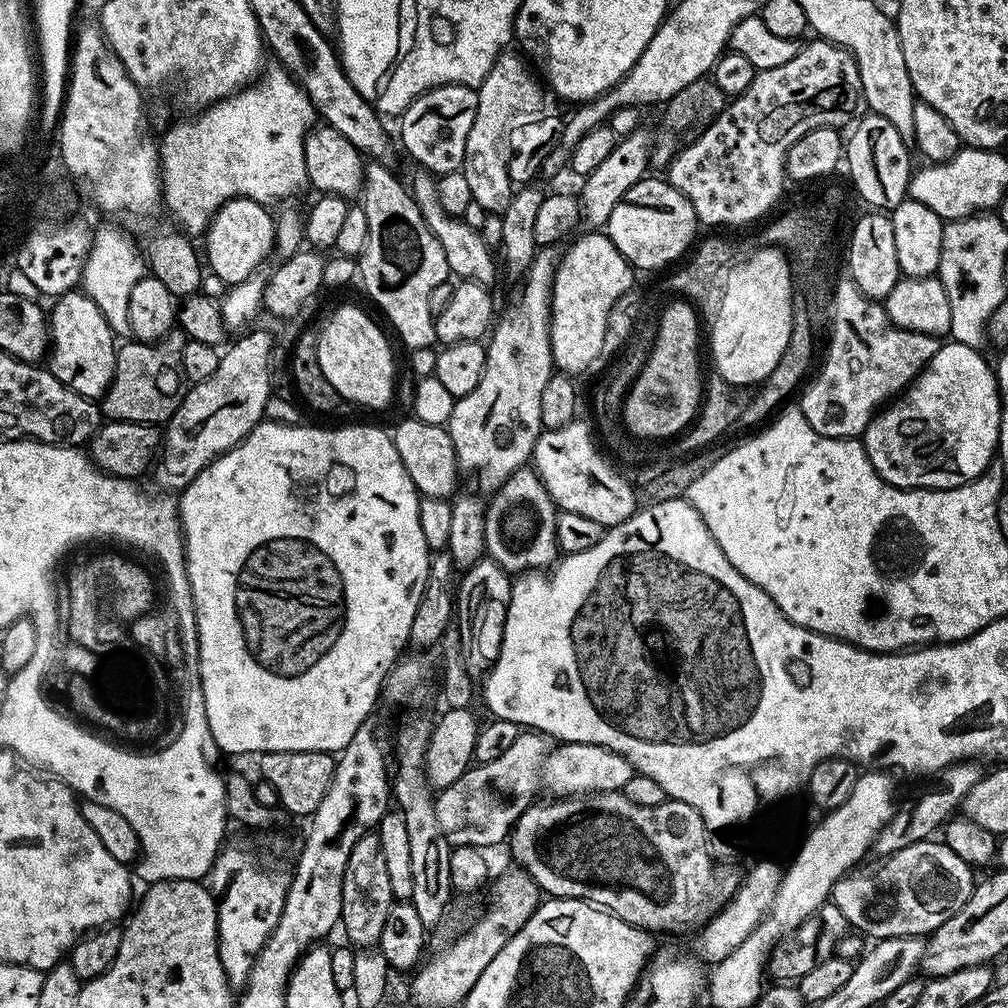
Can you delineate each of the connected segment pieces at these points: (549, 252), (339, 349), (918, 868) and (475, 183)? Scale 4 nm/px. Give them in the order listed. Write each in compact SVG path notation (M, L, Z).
M544 246L537 251L533 264L519 285L520 293L517 294L516 301L501 316L499 313L487 337L484 350L486 362L478 386L474 386L470 394L459 397L453 403L452 416L446 425L456 451L458 476L462 481L462 487L451 501L450 542L446 550L452 555L453 565L460 570L474 566L485 555L484 512L488 508L489 498L495 496L496 491L518 469L525 467L531 461L536 440L542 431L540 422L542 390L546 390L546 382L550 382L550 378L554 375L550 326L552 325L552 283L558 263L556 251L557 249L552 246Z
M344 304L319 333L318 366L322 366L322 374L326 374L330 386L338 390L341 401L348 403L349 400L364 408L386 407L392 400L392 387L396 384L396 364L383 330L362 309Z
M936 838L906 846L892 856L883 857L879 864L880 869L873 876L861 870L843 876L832 887L830 897L849 925L873 941L899 936L927 937L946 918L954 918L966 906L974 887L973 865L958 858L948 844Z
M506 50L499 54L495 60L495 65L489 74L477 88L479 94L478 111L475 114L474 123L470 128L470 135L466 142L466 154L464 155L461 172L469 183L473 203L484 209L489 215L500 216L507 210L514 193L514 185L509 178L509 140L510 134L517 131L521 125L529 125L535 120L540 120L545 115L544 91L541 86L533 80L533 73L524 66L525 59L515 51Z

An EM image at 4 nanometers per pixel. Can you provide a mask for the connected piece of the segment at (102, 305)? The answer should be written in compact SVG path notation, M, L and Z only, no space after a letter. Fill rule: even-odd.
M111 227L95 229L92 248L89 250L84 264L82 291L85 296L95 302L98 310L102 310L113 333L117 337L124 338L130 333L130 322L128 321L130 290L134 290L134 286L146 275L146 260L137 241L131 235L126 234L123 227Z

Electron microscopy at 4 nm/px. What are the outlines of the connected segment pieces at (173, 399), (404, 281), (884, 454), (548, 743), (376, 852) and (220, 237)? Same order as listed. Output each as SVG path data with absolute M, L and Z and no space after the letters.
M177 326L161 340L131 343L121 343L117 347L114 378L102 397L103 415L108 420L163 425L180 409L186 391L180 353L186 343L184 331Z
M372 162L365 167L364 170L364 186L362 189L362 207L366 214L366 226L368 233L366 234L366 246L363 252L358 257L358 280L359 283L364 283L364 288L368 291L368 296L377 304L384 312L385 316L390 320L393 328L400 336L401 340L407 345L407 349L422 349L433 347L437 343L436 339L436 324L434 317L434 307L432 308L432 295L436 292L436 287L443 282L444 279L449 279L448 263L446 262L446 254L442 254L442 242L438 242L438 238L430 230L430 226L426 226L424 215L418 210L418 206L414 202L414 198L408 193L408 185L403 179L400 180L395 176L393 169L381 162Z
M955 342L941 343L938 354L930 358L930 362L920 371L919 376L904 389L899 398L893 399L879 414L873 416L868 423L868 429L862 433L862 443L874 470L888 484L896 488L934 488L943 490L945 488L957 488L965 480L978 478L997 459L1000 447L1000 387L996 385L996 373L991 363L980 357L977 349L968 345Z
M521 731L502 758L472 766L452 786L441 791L435 797L436 813L449 844L457 848L474 846L491 850L495 844L503 840L505 843L516 820L537 799L536 791L542 788L544 763L553 747L553 741L543 732Z
M370 830L350 850L350 862L346 862L346 874L342 878L342 914L340 924L348 935L347 943L360 950L379 945L382 925L394 902L390 873L386 870L386 858L382 855L382 842L375 831Z
M237 196L235 200L226 201L208 221L206 264L210 272L217 275L224 285L231 286L242 282L259 269L256 267L268 255L270 257L273 255L276 247L276 221L273 213L270 214L268 211L263 204Z

